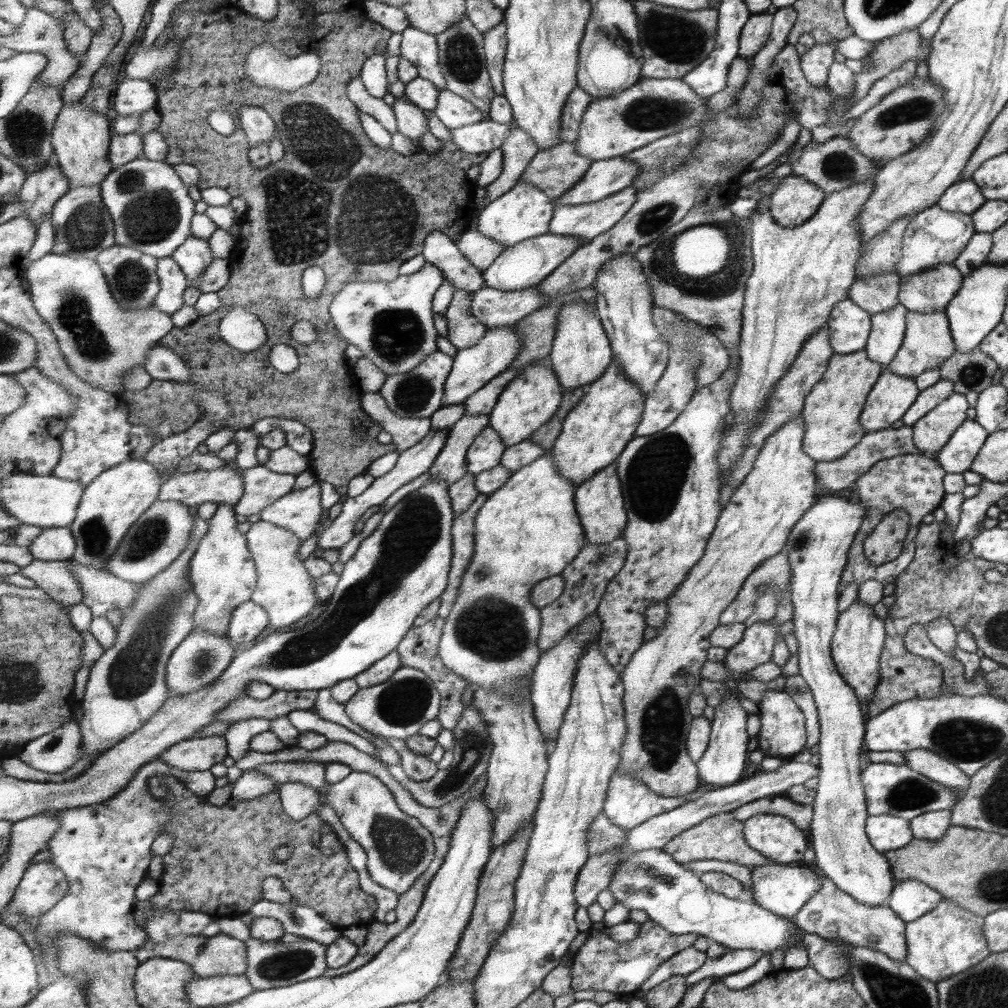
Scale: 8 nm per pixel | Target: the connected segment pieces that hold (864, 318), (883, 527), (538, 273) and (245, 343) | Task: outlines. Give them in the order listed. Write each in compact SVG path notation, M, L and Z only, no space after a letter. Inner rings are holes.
M844 299L837 302L828 317L827 327L830 334L830 347L837 354L852 354L866 347L871 329L871 314L862 310L853 300Z
M906 508L889 512L864 541L863 551L874 566L886 564L903 549L909 532L910 515Z
M546 234L544 236L532 238L528 241L516 244L496 259L494 265L482 274L487 286L502 291L520 291L538 286L545 281L560 266L564 265L572 255L574 255L584 242L572 236L562 236L562 234Z
M233 304L229 314L222 319L221 333L244 354L256 352L269 342L270 334L266 325L257 314L247 312L239 304Z

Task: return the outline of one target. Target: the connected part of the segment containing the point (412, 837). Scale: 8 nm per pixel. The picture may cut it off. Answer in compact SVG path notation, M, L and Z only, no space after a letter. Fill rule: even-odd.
M315 761L266 764L257 769L278 782L304 782L321 792L324 804L333 806L344 826L368 851L368 870L386 888L407 893L434 862L435 836L418 818L402 810L391 787L369 772L353 771L342 782L323 781L322 766Z

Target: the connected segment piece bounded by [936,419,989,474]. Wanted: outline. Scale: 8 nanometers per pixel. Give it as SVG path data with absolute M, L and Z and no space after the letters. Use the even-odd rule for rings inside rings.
M966 419L937 452L938 464L946 473L964 474L970 470L988 435L975 419Z

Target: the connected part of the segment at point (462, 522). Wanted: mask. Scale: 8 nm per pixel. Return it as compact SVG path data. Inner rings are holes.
M481 493L476 502L464 514L455 520L453 535L455 538L455 557L451 570L450 584L441 599L442 608L439 616L448 618L460 594L460 587L465 581L465 574L476 554L476 527L480 510L491 497Z

